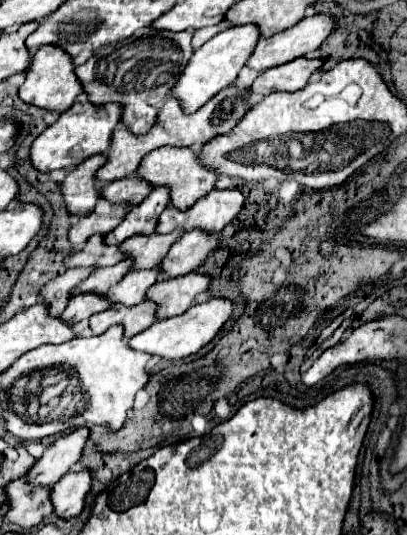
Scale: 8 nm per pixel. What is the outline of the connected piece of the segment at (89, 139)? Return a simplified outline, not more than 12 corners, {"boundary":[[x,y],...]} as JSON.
{"boundary":[[74,103],[30,145],[40,173],[106,153],[120,105]]}

